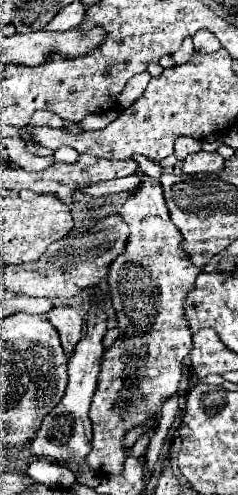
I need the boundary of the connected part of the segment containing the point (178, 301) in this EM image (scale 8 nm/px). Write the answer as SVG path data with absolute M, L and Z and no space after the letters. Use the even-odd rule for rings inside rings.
M143 175L141 187L121 207L121 217L129 225L129 243L125 243L125 251L109 265L107 285L115 319L129 319L129 333L117 337L115 343L103 351L99 381L89 411L93 421L93 445L85 459L99 475L121 473L129 455L143 455L147 451L157 425L149 429L149 435L141 435L131 449L123 447L125 431L149 423L149 415L159 415L163 403L179 389L183 361L191 351L189 323L183 305L199 273L181 245L183 235L169 219L159 181Z

